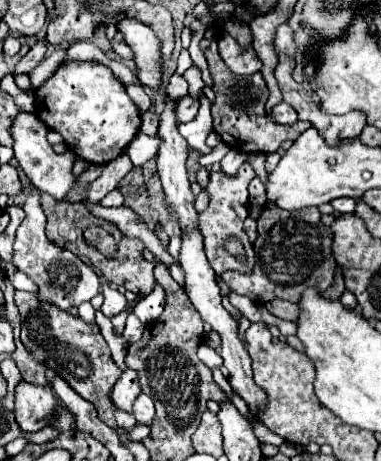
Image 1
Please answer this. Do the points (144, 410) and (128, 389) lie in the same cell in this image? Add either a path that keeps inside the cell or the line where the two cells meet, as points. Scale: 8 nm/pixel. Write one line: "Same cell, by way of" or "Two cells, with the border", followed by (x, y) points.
Two cells, with the border (133, 414), (134, 401), (138, 398), (138, 395), (140, 395), (140, 393), (143, 392)

